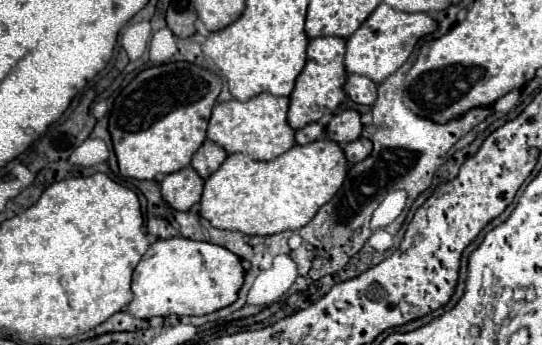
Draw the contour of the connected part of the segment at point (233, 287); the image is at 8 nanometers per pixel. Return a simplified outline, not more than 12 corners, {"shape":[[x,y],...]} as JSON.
{"shape":[[156,240],[132,276],[134,318],[204,316],[244,282],[230,250]]}

